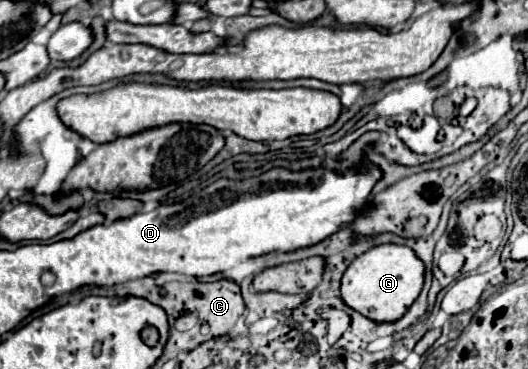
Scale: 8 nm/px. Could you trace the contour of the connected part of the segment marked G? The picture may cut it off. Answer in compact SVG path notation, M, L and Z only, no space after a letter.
M379 245L359 255L341 279L341 299L347 307L375 323L391 323L401 319L423 287L423 263L413 249L405 245Z

